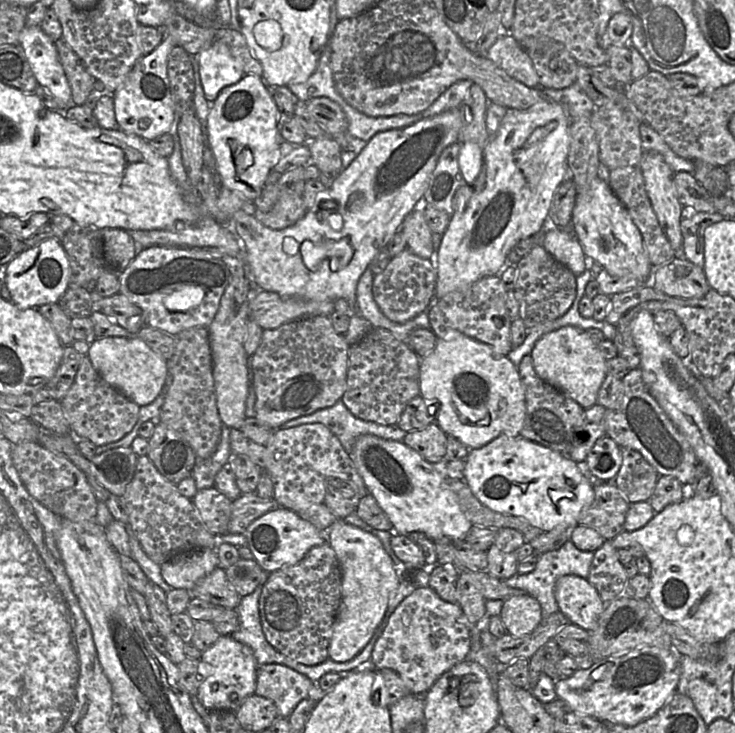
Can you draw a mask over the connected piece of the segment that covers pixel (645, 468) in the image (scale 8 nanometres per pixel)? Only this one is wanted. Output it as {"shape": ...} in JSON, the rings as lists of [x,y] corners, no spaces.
{"shape":[[[627,447],[620,448],[622,454],[622,464],[620,470],[613,480],[606,482],[616,485],[631,503],[649,501],[660,475],[654,467],[647,462],[640,452]]]}

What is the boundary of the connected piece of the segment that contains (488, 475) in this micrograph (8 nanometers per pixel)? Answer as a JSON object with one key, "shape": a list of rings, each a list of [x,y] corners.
{"shape":[[[501,433],[483,447],[470,449],[465,463],[464,481],[480,502],[494,511],[523,517],[543,531],[575,528],[581,511],[595,497],[593,484],[580,471],[577,462],[521,435],[512,437]]]}

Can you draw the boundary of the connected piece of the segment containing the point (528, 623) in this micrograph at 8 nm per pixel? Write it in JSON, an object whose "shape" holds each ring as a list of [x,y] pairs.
{"shape":[[[516,595],[503,601],[500,617],[508,634],[522,637],[539,625],[542,609],[539,601],[532,595]]]}

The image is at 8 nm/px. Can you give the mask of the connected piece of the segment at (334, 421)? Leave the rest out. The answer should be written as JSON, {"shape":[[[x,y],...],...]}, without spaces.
{"shape":[[[341,400],[331,407],[291,419],[284,423],[281,428],[287,429],[311,423],[324,424],[339,439],[349,455],[355,441],[361,435],[371,434],[387,440],[403,441],[407,434],[396,424],[381,425],[357,418]]]}

